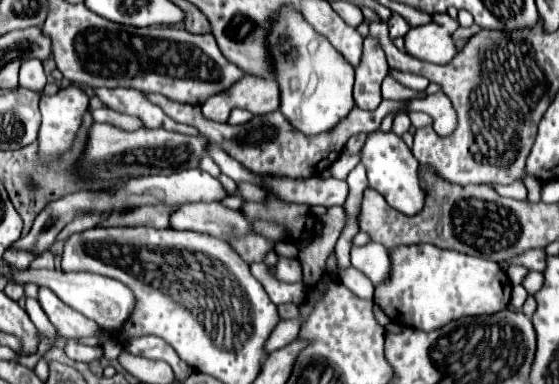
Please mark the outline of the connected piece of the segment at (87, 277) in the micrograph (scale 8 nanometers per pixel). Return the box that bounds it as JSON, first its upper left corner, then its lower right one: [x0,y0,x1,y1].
[19,268,135,360]

